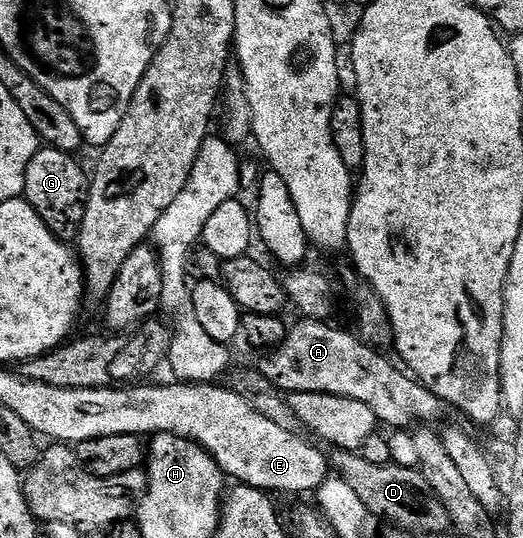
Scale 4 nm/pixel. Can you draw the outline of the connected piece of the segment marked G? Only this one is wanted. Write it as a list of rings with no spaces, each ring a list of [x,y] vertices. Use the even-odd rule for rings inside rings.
[[[42,146],[32,158],[32,162],[28,162],[26,171],[24,198],[59,238],[77,237],[78,230],[84,222],[86,203],[90,197],[90,176],[87,169],[85,172],[74,159],[69,152]]]

